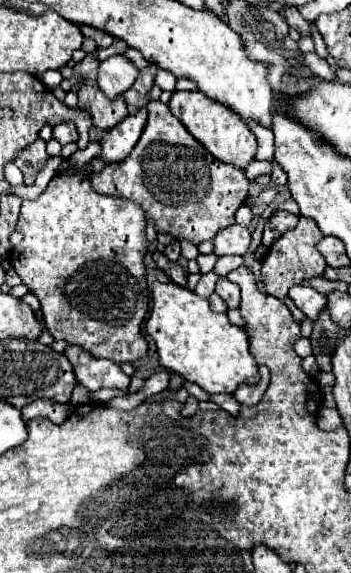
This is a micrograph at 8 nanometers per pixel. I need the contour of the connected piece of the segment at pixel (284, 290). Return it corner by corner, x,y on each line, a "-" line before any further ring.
300,216
298,226
296,226
294,230
288,230
286,234
282,234
282,238
278,238
278,240
270,246
268,254
266,254
264,260
262,260
262,280
264,280
266,292
268,292
270,296
276,296
278,300
282,300
282,302
288,306
290,312
292,312
294,302
290,300
288,290
290,290
292,286
302,284
304,280
308,280
308,278
312,278
312,276
320,276
320,274
324,272
324,268
326,268
326,260
322,258
322,254
320,254
318,248
316,248
318,240
322,240
320,228
314,224
314,220

